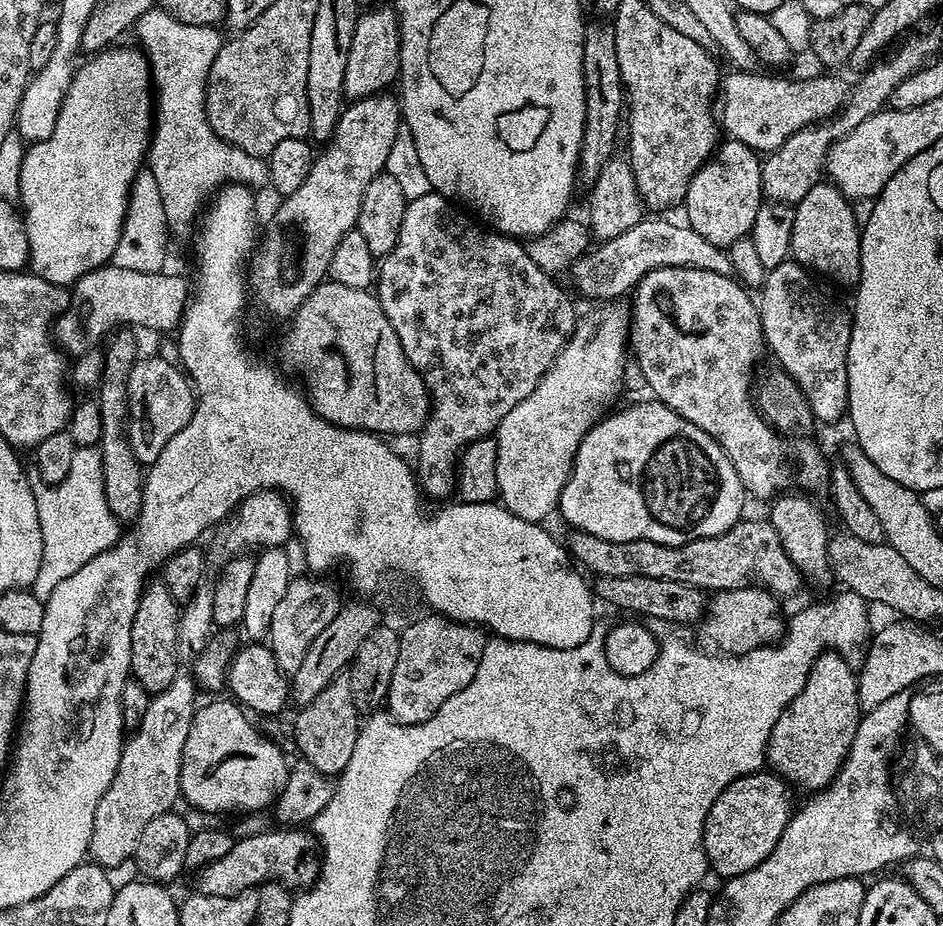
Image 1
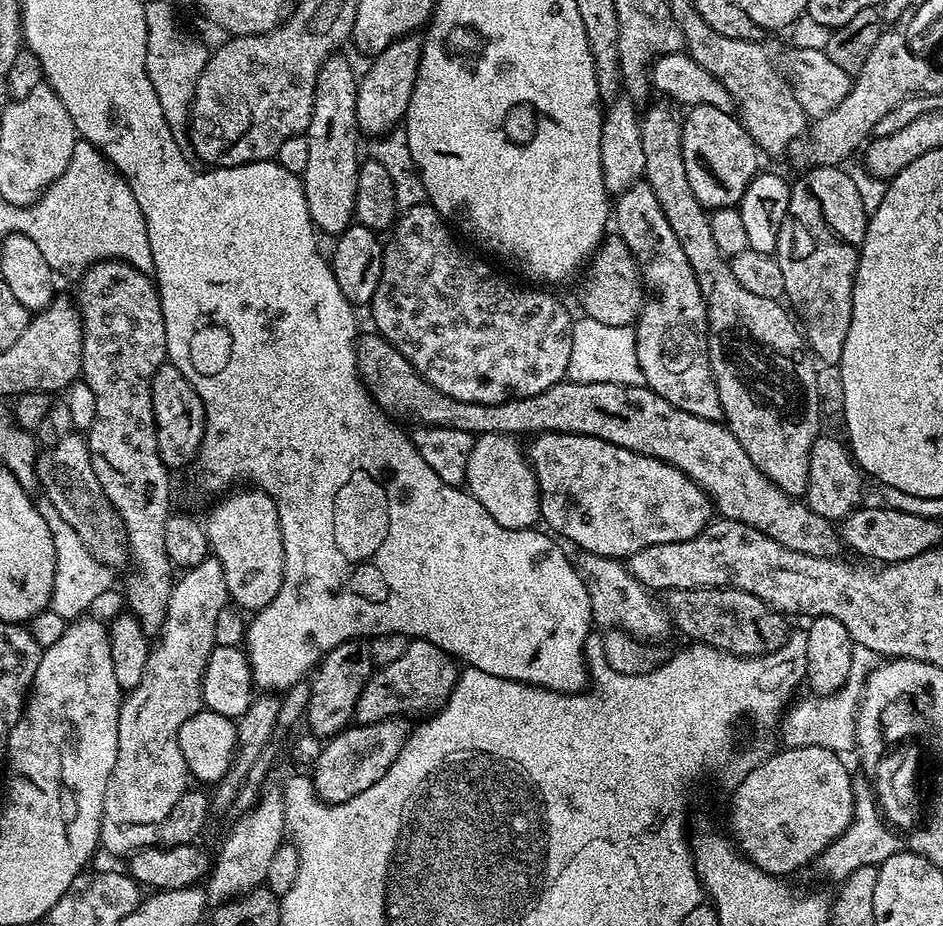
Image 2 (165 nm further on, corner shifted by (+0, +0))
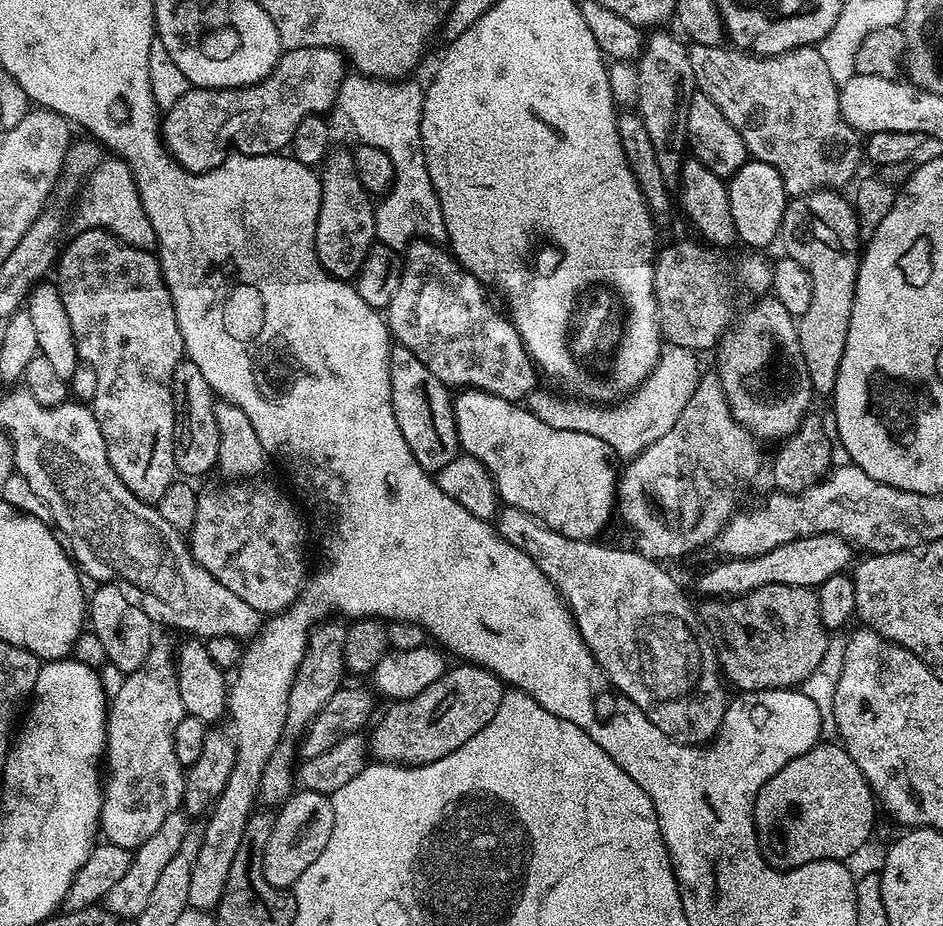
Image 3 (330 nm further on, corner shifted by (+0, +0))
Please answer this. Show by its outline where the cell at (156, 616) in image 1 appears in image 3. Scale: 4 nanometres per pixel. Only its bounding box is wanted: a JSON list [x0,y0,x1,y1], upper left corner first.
[54,228,185,502]

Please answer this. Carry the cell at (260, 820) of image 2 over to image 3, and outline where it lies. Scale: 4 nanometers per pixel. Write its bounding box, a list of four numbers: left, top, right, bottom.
[259,622,348,806]

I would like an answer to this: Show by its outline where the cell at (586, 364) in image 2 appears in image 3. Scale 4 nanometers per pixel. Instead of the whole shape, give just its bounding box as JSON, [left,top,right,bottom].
[526,344,702,458]

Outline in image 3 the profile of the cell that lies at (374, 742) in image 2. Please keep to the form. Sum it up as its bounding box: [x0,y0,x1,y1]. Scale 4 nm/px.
[370,662,506,766]

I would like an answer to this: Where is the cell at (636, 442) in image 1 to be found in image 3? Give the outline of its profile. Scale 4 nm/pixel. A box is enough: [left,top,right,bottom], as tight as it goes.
[452,388,617,540]

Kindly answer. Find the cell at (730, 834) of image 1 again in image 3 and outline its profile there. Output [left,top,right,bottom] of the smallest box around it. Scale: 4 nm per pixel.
[754,742,878,870]

